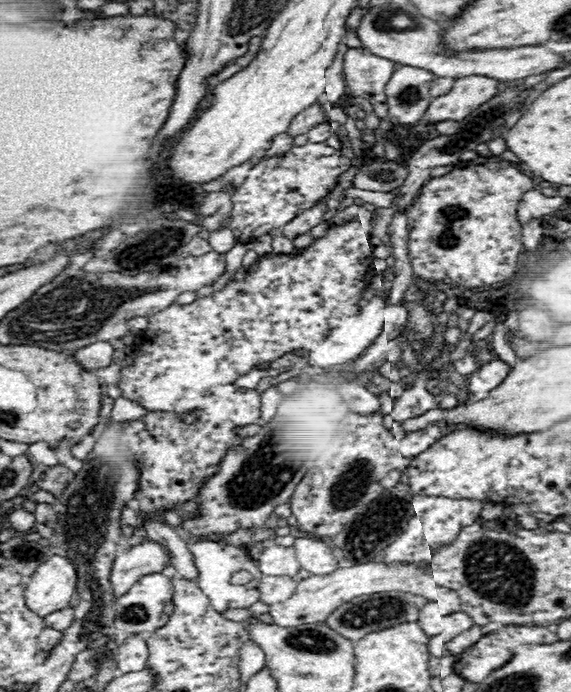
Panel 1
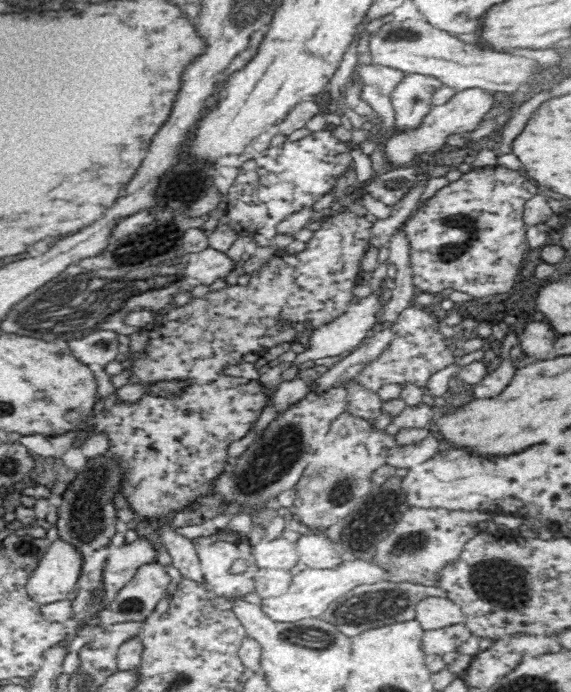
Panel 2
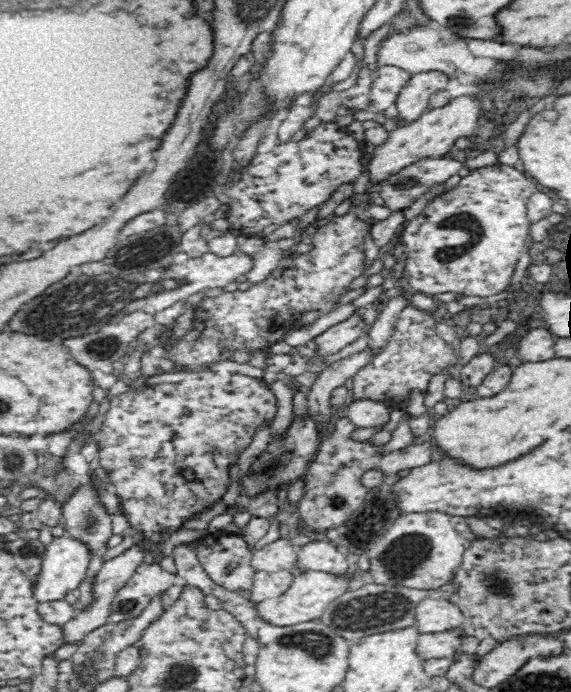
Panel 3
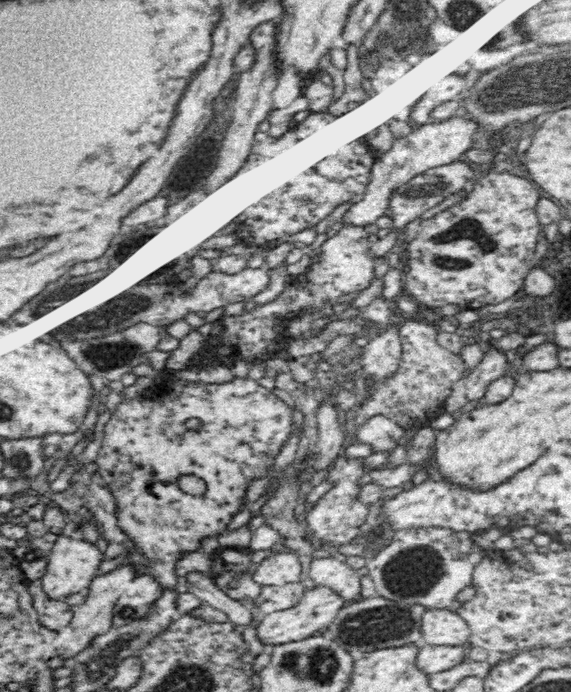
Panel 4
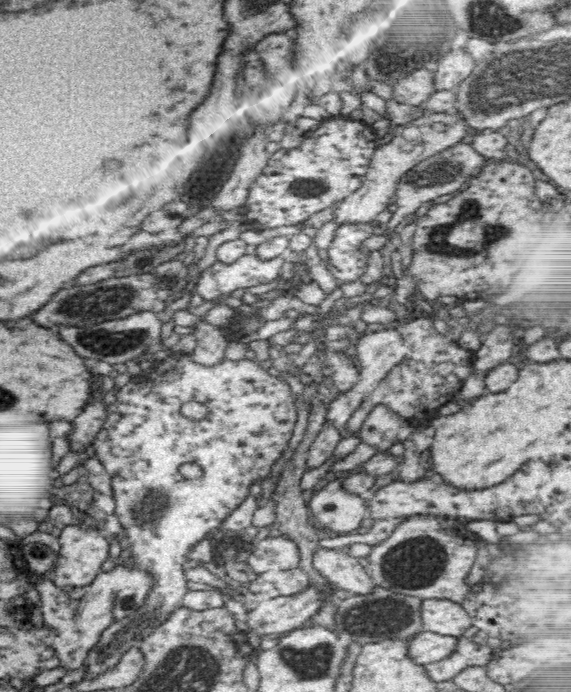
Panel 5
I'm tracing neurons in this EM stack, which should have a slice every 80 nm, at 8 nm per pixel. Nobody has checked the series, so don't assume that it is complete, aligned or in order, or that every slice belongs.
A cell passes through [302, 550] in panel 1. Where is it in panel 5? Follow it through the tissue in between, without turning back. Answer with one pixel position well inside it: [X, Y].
[344, 571]

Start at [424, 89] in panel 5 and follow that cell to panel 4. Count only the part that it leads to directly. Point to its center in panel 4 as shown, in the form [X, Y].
[389, 74]

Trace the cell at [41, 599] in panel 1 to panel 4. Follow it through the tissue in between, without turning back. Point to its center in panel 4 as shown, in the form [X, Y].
[72, 563]

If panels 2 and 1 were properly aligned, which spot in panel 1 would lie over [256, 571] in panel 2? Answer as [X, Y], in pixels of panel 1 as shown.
[258, 579]

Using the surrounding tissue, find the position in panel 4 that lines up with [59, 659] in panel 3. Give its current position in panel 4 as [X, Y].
[60, 661]

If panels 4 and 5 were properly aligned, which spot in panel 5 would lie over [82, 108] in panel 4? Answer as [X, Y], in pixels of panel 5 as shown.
[81, 122]

